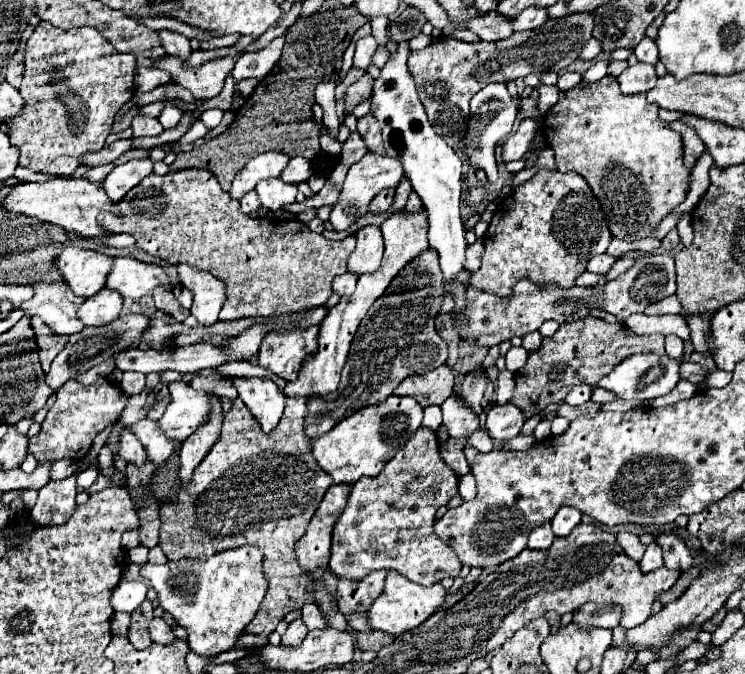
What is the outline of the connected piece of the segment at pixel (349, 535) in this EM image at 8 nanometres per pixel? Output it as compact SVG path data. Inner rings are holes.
M420 427L378 477L360 477L350 491L346 509L332 531L330 571L348 579L362 579L376 569L396 569L420 585L432 585L442 577L456 577L462 563L434 531L434 515L458 491L458 475L442 461L438 437Z

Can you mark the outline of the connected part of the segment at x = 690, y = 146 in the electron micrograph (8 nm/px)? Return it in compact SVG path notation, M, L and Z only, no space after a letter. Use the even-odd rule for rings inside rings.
M672 121L670 127L680 133L682 143L684 143L684 165L688 169L692 169L696 165L696 161L700 159L700 155L704 153L704 143L700 141L700 137L696 135L696 131L692 127L688 127L686 123L680 121Z

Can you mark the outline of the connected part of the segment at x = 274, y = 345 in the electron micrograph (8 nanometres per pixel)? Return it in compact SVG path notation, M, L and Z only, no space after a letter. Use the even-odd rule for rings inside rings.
M316 327L290 333L270 333L260 347L258 365L286 381L294 381L304 355L308 355L312 347L316 347Z

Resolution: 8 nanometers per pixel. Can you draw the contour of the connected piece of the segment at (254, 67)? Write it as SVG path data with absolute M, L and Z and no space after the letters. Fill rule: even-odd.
M284 35L278 37L278 39L274 39L268 47L256 51L256 53L240 53L238 59L236 59L236 63L234 63L234 69L232 69L234 92L244 99L243 95L236 89L238 81L246 79L246 77L262 79L278 63L282 47L284 47Z

